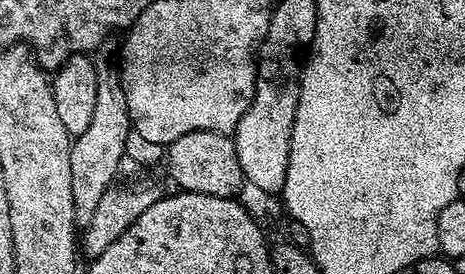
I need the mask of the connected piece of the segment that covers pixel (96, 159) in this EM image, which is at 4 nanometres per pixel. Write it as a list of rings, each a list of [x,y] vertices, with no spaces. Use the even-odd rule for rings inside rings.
[[[96,60],[96,81],[98,82],[98,95],[94,101],[94,114],[90,126],[81,136],[75,137],[70,150],[70,190],[74,194],[74,210],[76,211],[76,227],[83,230],[94,218],[94,209],[102,194],[113,187],[116,171],[120,163],[125,163],[126,138],[132,126],[128,117],[126,94],[122,90],[120,69],[117,61]]]

